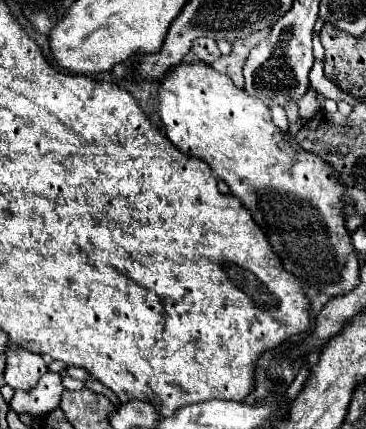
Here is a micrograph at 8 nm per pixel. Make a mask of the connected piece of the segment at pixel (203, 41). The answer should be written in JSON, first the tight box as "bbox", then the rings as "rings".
{"bbox":[191,38,221,64],"rings":[[[197,38],[197,40],[193,42],[191,52],[195,54],[197,60],[207,62],[207,64],[215,62],[215,60],[221,56],[221,52],[217,50],[217,44],[215,44],[211,38]]]}

